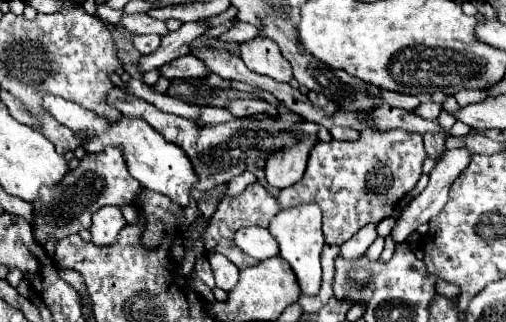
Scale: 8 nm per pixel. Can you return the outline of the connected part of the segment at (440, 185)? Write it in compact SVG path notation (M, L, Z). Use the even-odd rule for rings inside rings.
M455 148L455 150L447 150L447 152L445 152L445 156L437 162L437 166L433 168L433 172L429 174L431 180L429 180L427 188L425 188L417 198L413 198L413 200L403 208L401 216L397 218L395 228L393 228L393 232L391 232L391 238L393 238L395 244L403 244L421 224L429 222L435 214L439 214L439 212L443 210L443 206L447 204L447 194L449 194L451 182L469 166L469 162L471 162L471 152L469 152L467 148Z

